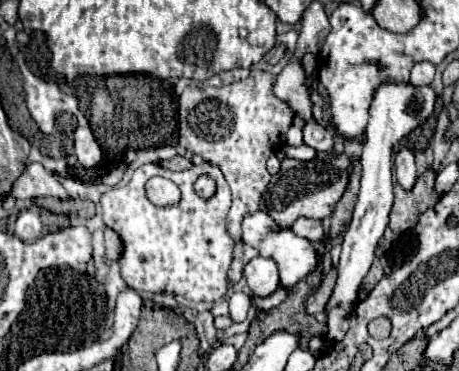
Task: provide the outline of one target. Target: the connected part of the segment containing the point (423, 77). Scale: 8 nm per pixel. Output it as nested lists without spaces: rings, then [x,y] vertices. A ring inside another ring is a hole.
[[[430,62],[414,64],[410,74],[410,82],[414,86],[426,86],[426,84],[432,84],[432,80],[434,80],[434,64]]]

